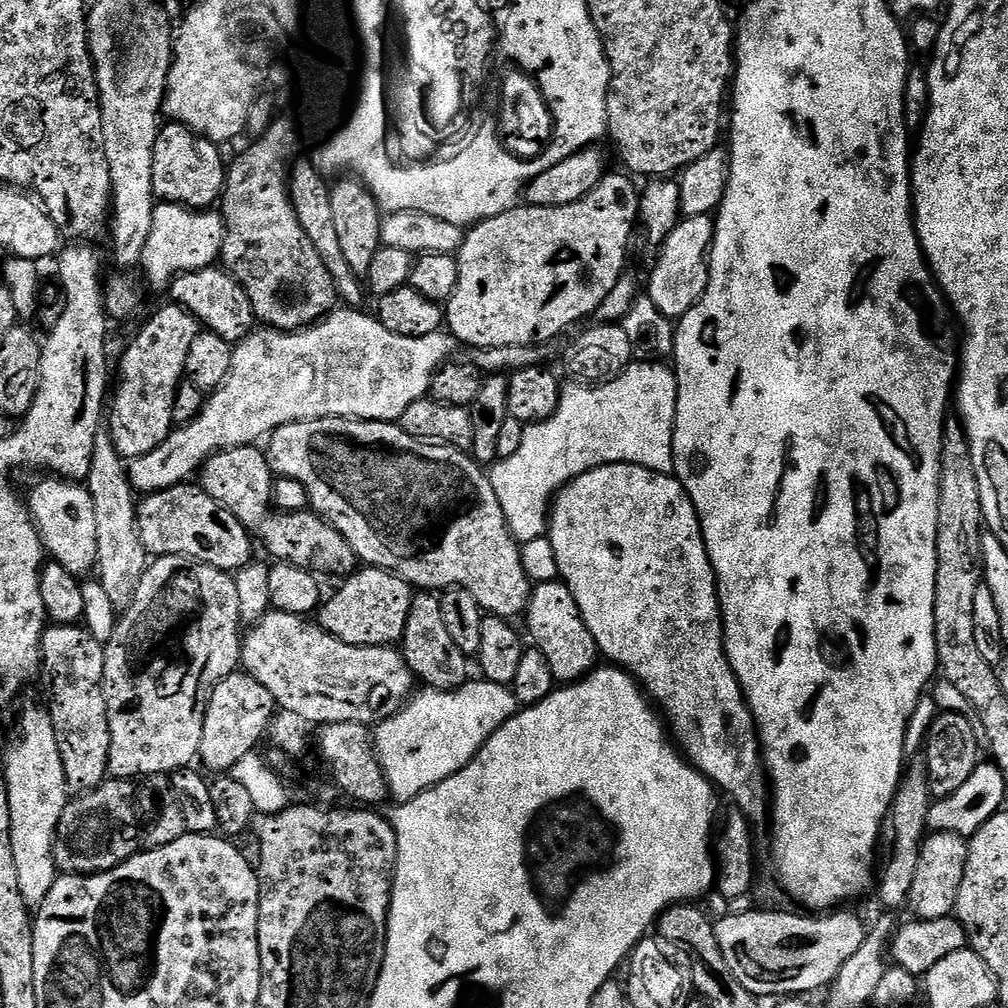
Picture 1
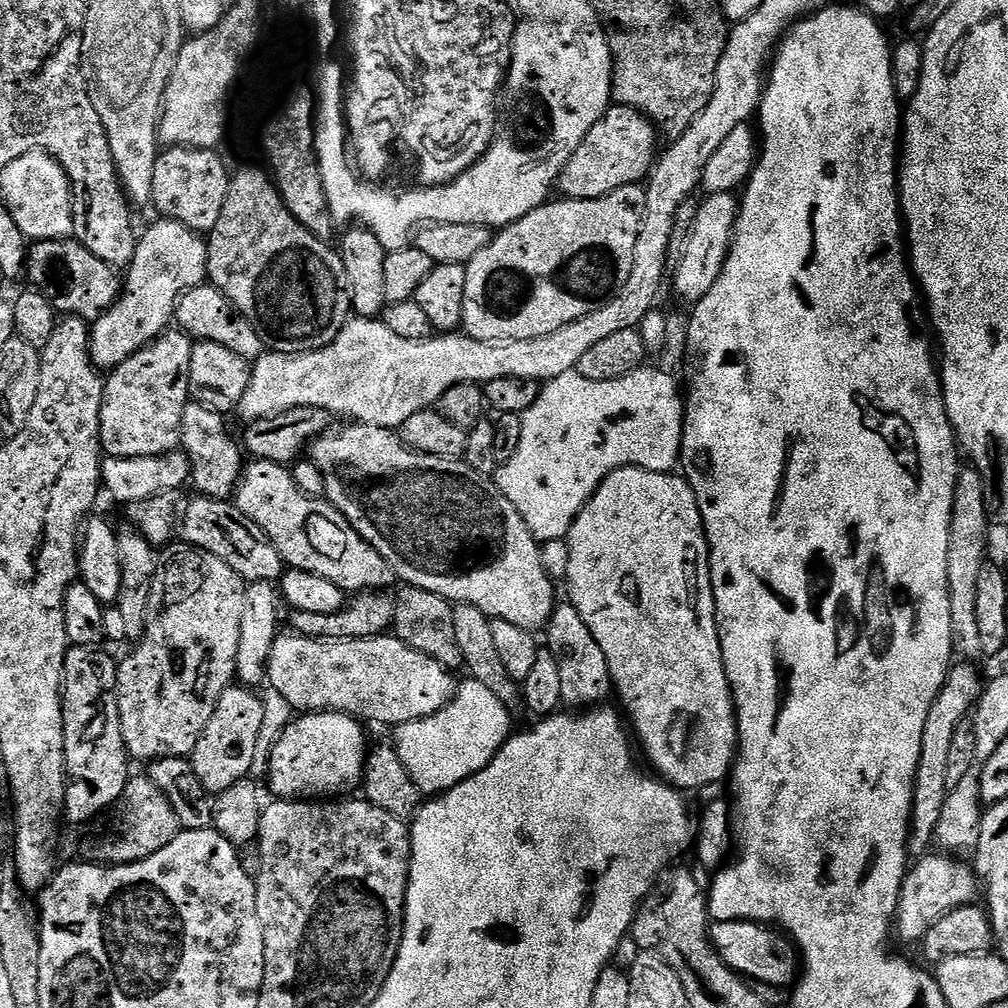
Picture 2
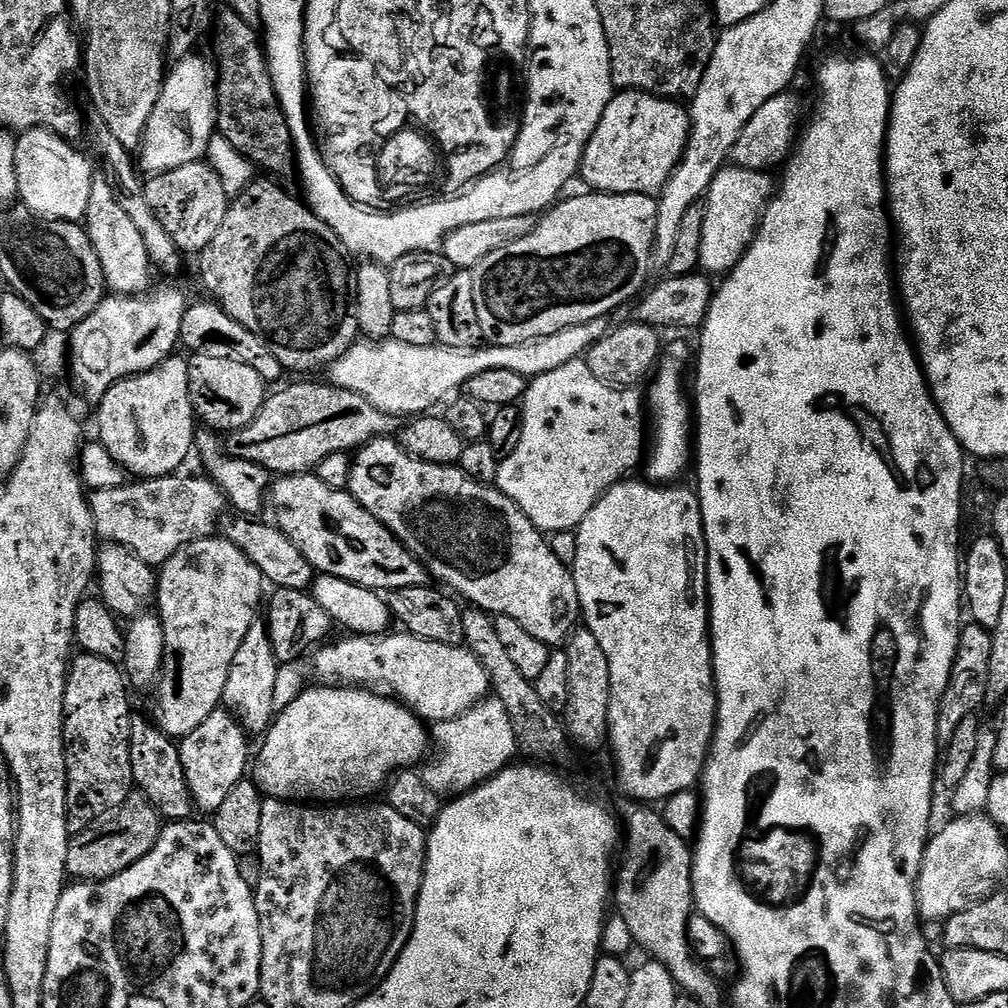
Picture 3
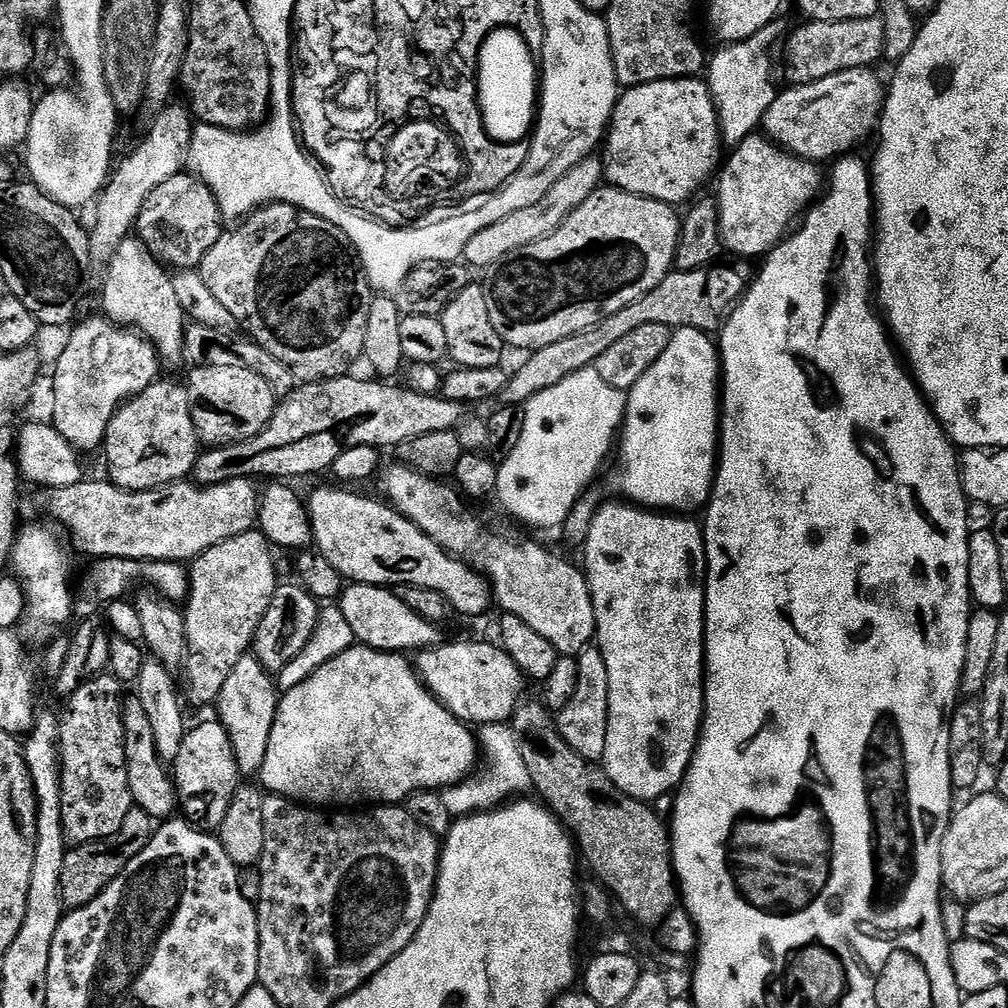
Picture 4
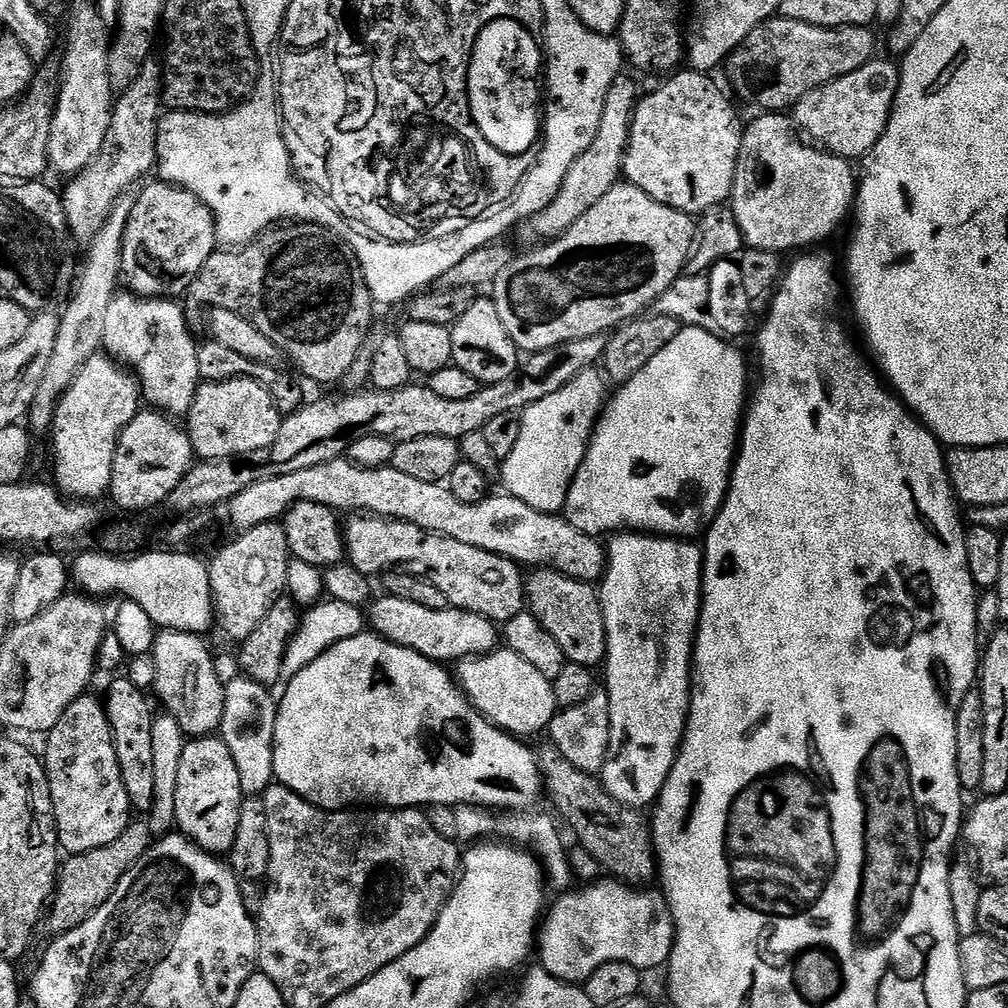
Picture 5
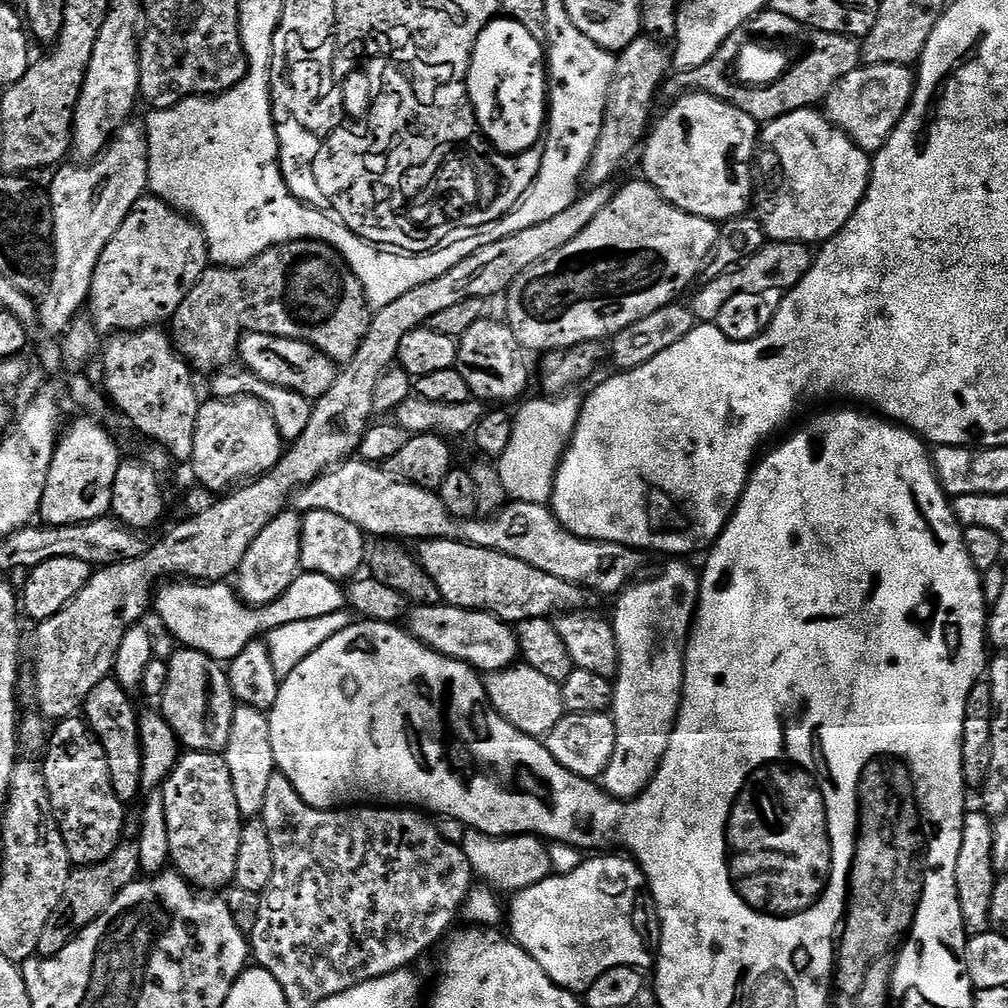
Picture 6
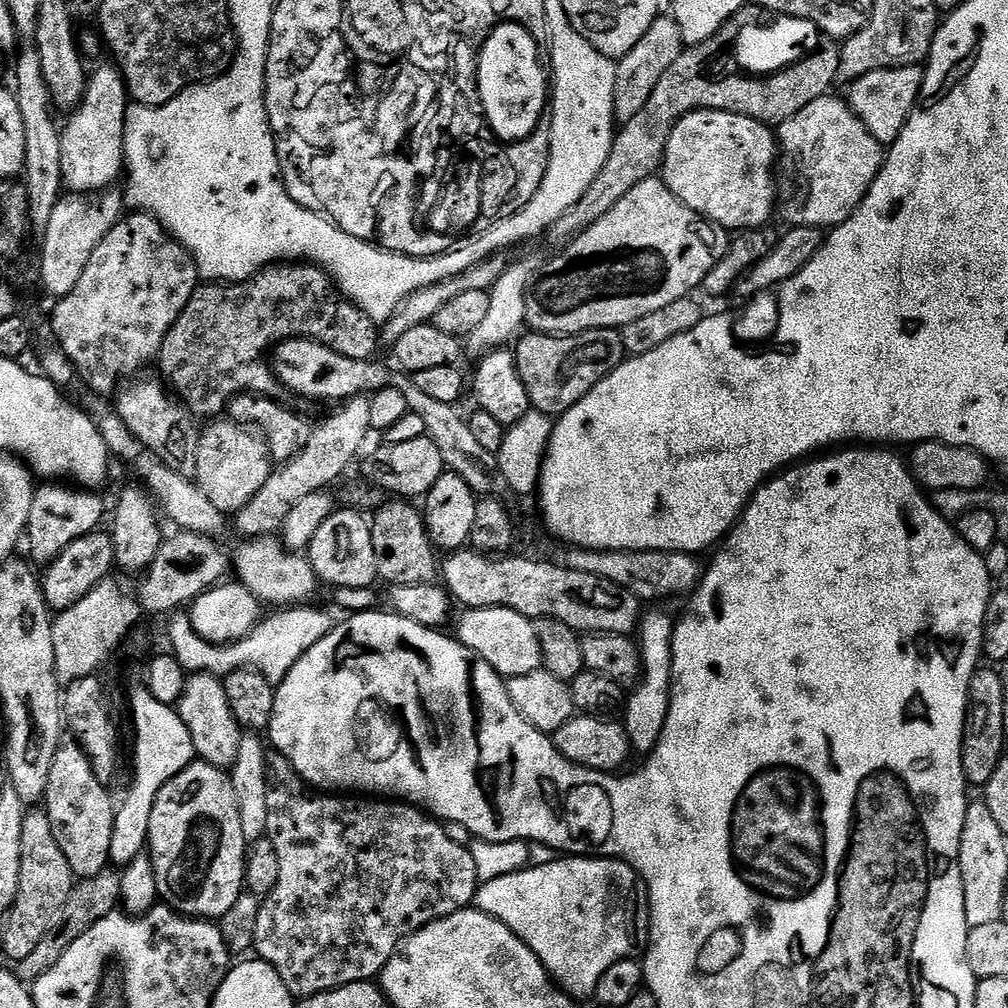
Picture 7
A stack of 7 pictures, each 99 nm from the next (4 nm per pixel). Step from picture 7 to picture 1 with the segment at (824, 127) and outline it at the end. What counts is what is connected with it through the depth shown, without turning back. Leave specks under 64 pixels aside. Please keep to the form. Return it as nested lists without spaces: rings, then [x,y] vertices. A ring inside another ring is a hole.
[[[684,216],[663,244],[659,245],[660,257],[648,276],[646,294],[664,316],[685,316],[702,298],[708,285],[708,254],[715,233],[716,222],[712,216]]]

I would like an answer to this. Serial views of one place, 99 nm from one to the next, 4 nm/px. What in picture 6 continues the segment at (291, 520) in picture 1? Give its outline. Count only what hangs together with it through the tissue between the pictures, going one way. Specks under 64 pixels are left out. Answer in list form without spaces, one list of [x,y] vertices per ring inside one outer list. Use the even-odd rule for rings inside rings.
[[[425,540],[419,545],[420,565],[434,578],[443,603],[475,612],[489,612],[513,626],[526,618],[552,618],[557,614],[584,610],[594,600],[587,588],[534,570],[530,562],[510,558],[494,550],[466,544],[462,540]]]

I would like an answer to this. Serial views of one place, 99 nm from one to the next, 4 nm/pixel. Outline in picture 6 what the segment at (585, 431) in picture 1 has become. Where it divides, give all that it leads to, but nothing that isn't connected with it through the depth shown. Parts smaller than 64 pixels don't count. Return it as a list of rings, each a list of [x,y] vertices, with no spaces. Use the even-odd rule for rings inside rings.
[[[552,394],[544,398],[548,400],[525,399],[519,405],[521,408],[515,409],[514,434],[510,434],[510,446],[506,446],[506,454],[498,458],[502,486],[506,486],[513,501],[542,505],[551,501],[560,459],[568,449],[580,417],[581,397],[572,395],[576,394]]]

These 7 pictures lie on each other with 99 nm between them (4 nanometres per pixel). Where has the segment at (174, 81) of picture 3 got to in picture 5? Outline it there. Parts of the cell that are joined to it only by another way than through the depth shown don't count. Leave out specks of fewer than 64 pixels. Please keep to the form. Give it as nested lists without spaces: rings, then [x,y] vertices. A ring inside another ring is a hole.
[[[128,194],[116,199],[116,205],[109,210],[106,222],[100,227],[98,234],[94,234],[94,238],[87,241],[88,257],[85,258],[84,264],[82,260],[79,265],[72,286],[72,294],[63,305],[58,338],[54,338],[54,354],[50,354],[50,362],[46,362],[46,374],[42,374],[38,394],[26,417],[33,433],[47,433],[51,429],[52,418],[56,414],[56,403],[60,400],[60,395],[70,386],[70,382],[75,378],[80,367],[101,351],[102,321],[117,291],[118,279],[121,277],[122,238],[132,209],[132,201],[133,197]]]

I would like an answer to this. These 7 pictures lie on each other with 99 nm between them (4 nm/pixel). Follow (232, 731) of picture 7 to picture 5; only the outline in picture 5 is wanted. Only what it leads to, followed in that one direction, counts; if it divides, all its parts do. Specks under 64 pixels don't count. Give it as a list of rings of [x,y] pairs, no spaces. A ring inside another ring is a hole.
[[[157,631],[156,640],[152,643],[150,659],[154,666],[154,693],[164,703],[163,711],[178,722],[178,726],[184,731],[185,737],[211,736],[217,731],[222,722],[222,710],[224,709],[225,681],[220,680],[216,673],[216,666],[212,662],[208,652],[204,649],[203,635],[194,632],[170,632]]]

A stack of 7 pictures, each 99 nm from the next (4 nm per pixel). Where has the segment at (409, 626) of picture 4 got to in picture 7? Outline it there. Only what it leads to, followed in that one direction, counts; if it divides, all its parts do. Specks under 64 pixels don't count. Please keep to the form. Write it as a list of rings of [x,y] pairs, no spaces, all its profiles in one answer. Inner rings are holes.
[[[470,608],[461,611],[456,624],[455,639],[462,646],[474,650],[480,660],[484,660],[500,676],[511,678],[522,674],[541,671],[540,647],[536,644],[536,625],[518,610],[509,608]]]

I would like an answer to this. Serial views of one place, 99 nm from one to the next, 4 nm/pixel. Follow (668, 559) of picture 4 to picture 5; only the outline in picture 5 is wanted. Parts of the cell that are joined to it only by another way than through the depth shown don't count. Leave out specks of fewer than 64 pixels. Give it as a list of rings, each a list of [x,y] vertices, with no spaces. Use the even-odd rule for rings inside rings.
[[[627,531],[611,537],[606,544],[606,567],[604,579],[599,581],[598,595],[604,625],[606,626],[606,646],[608,655],[604,657],[602,671],[608,679],[606,691],[610,702],[610,746],[606,754],[602,783],[604,789],[618,802],[628,808],[644,810],[644,807],[655,805],[660,798],[660,791],[666,786],[666,778],[674,766],[676,756],[680,753],[680,743],[684,741],[684,728],[688,724],[688,707],[692,697],[692,650],[696,642],[696,630],[700,627],[700,605],[702,603],[702,589],[704,586],[704,554],[699,543],[688,538],[673,538],[671,536],[657,536],[655,534],[637,534]]]

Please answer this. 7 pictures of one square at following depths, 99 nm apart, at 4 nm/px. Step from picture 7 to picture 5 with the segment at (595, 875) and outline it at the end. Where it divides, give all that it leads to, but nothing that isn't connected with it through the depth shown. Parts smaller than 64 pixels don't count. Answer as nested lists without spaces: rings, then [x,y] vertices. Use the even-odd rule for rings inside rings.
[[[600,878],[595,882],[588,882],[583,885],[584,889],[581,892],[577,890],[569,890],[563,894],[557,895],[556,901],[551,901],[550,907],[547,909],[546,915],[543,917],[542,923],[538,929],[538,956],[540,952],[539,963],[546,969],[550,975],[559,980],[566,980],[569,982],[586,982],[590,978],[590,974],[594,974],[594,970],[598,970],[598,966],[606,966],[606,962],[626,962],[630,966],[647,970],[647,968],[663,969],[667,965],[672,947],[676,941],[676,923],[672,917],[672,911],[668,905],[667,899],[663,891],[656,890],[656,892],[648,892],[652,890],[645,890],[640,886],[633,886],[623,883],[615,878]]]

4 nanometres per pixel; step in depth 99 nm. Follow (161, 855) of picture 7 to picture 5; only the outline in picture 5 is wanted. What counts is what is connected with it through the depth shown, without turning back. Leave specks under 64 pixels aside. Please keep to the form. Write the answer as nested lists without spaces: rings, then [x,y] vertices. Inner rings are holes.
[[[216,734],[189,739],[178,762],[178,788],[174,790],[176,828],[203,852],[231,853],[234,834],[238,834],[241,803],[238,768],[226,742]]]

